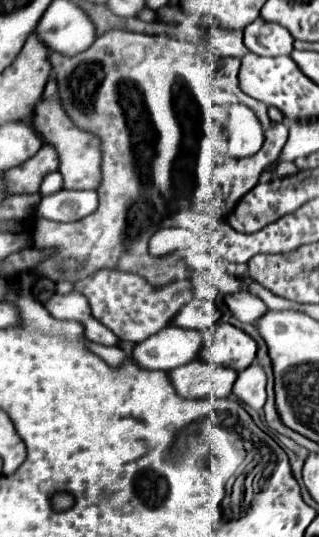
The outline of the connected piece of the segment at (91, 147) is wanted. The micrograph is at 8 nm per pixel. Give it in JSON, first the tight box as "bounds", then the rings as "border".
{"bounds":[33,100,101,190],"border":[[[39,100],[33,110],[33,126],[45,142],[57,148],[61,158],[59,172],[65,186],[69,190],[97,190],[101,184],[101,140],[95,134],[77,128],[67,116],[65,108],[61,108],[61,100]]]}

